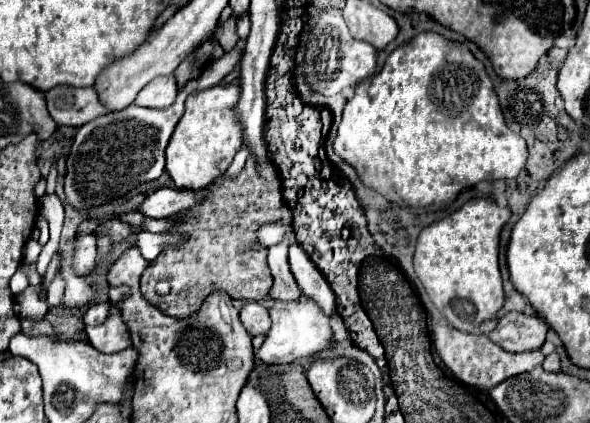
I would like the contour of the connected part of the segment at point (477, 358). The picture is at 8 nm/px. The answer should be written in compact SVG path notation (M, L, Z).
M439 324L433 328L433 344L435 344L435 350L439 352L443 364L455 376L459 380L463 380L465 384L475 386L479 390L491 390L493 386L501 384L505 378L529 372L535 366L541 366L541 362L545 358L539 350L521 352L521 354L505 352L497 344L493 344L485 334L465 334L465 332L451 328L451 326L445 326L445 324Z

